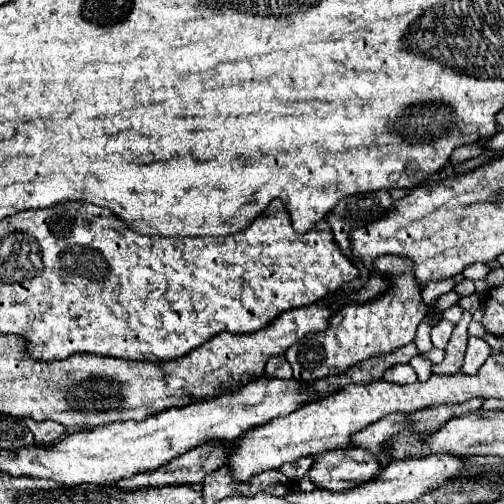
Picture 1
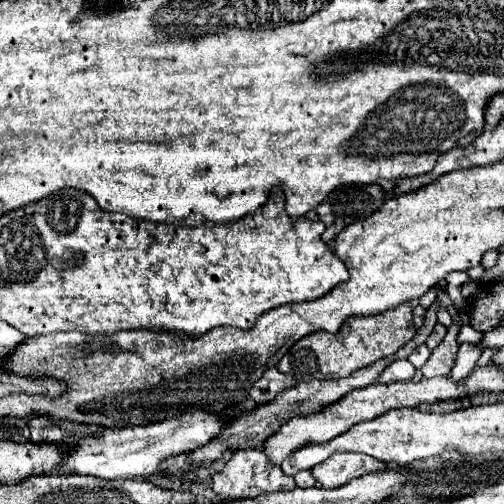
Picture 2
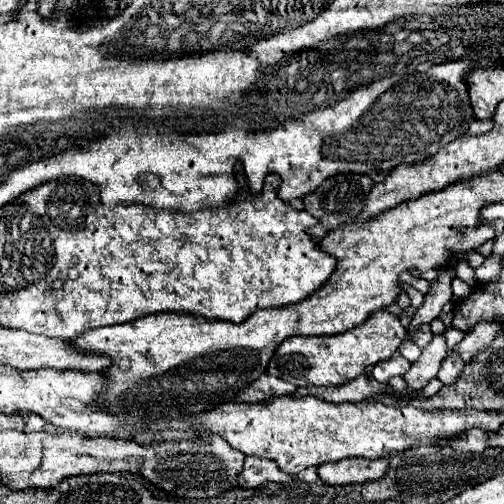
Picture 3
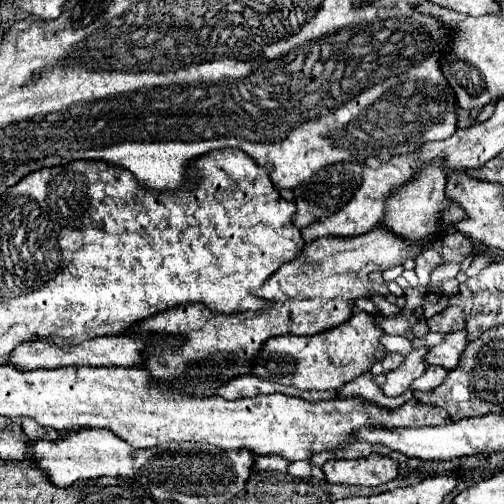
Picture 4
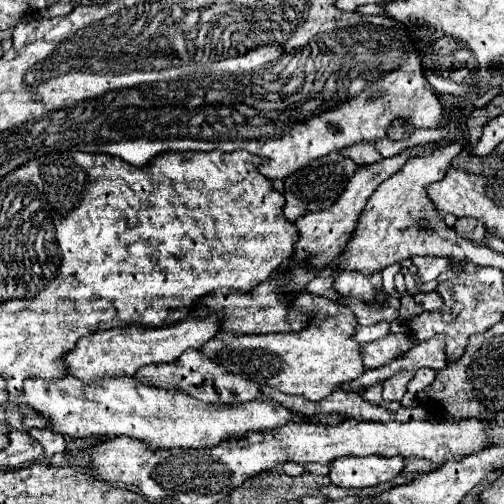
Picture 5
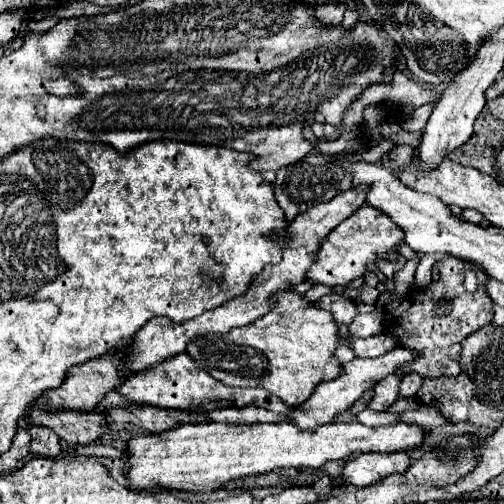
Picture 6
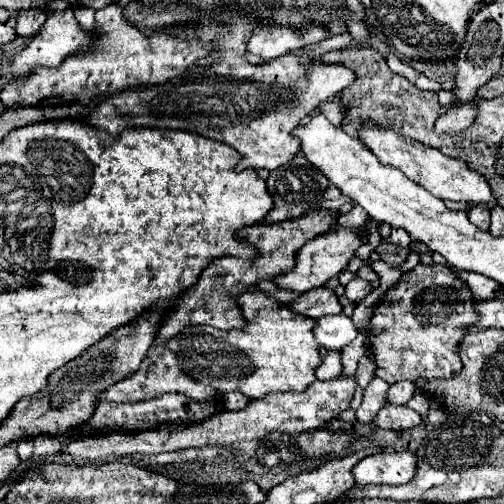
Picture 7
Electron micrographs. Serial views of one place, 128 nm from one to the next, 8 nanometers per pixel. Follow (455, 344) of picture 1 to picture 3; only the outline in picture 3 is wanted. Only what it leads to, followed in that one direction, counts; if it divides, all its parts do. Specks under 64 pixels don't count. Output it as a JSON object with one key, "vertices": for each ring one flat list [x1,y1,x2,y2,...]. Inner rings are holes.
{"vertices":[[434,336,424,348,422,356,412,364,412,368,402,376,408,390,420,390,424,388,440,370,440,364,444,356,448,354,448,348,444,344,444,336]]}

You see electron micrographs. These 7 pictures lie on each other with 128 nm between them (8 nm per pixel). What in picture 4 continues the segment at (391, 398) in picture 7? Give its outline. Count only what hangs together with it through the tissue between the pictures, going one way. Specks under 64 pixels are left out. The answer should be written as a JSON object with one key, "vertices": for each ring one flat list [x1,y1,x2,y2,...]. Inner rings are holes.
{"vertices":[[428,366,424,376,420,376,418,380,412,382,412,390,432,390,432,388,440,386,446,376,448,376,448,370,444,370,440,366]]}

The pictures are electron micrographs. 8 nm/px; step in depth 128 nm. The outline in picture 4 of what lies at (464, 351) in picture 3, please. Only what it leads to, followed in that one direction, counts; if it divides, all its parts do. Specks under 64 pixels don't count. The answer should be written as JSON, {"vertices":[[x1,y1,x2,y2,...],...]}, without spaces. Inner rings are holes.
{"vertices":[[464,330,446,334,442,344,432,346,428,350,428,364,442,366,446,370,454,370,458,366,458,362,460,362,460,354,464,352,466,344,468,342,466,342,466,332]]}

